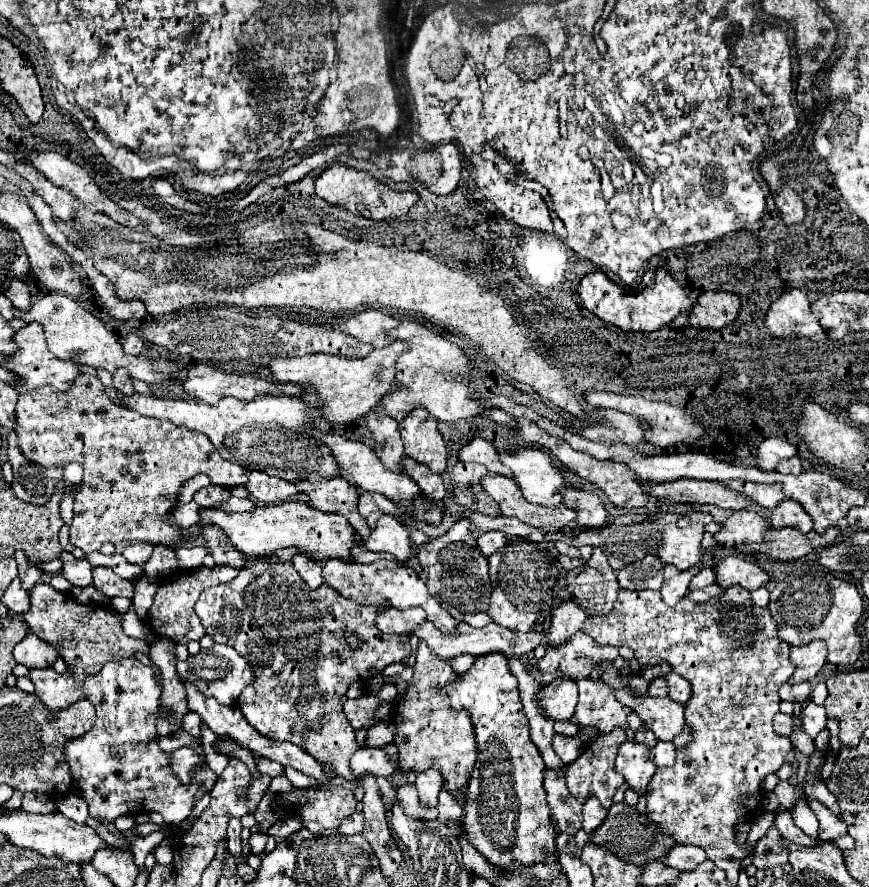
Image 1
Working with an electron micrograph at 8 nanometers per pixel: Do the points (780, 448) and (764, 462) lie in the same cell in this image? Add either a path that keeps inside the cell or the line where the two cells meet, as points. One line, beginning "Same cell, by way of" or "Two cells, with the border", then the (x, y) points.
Same cell, by way of (765, 452)

